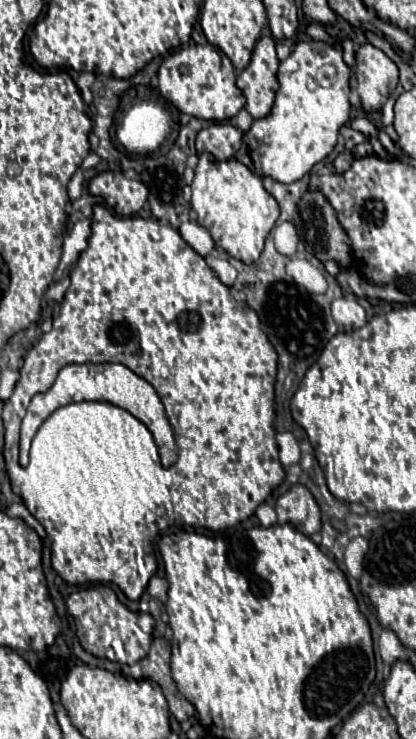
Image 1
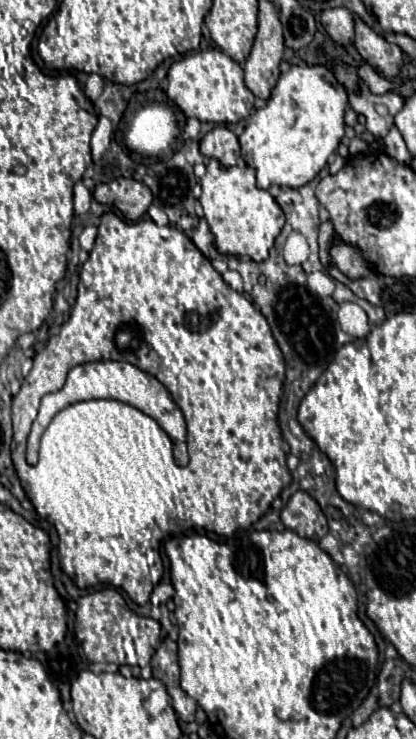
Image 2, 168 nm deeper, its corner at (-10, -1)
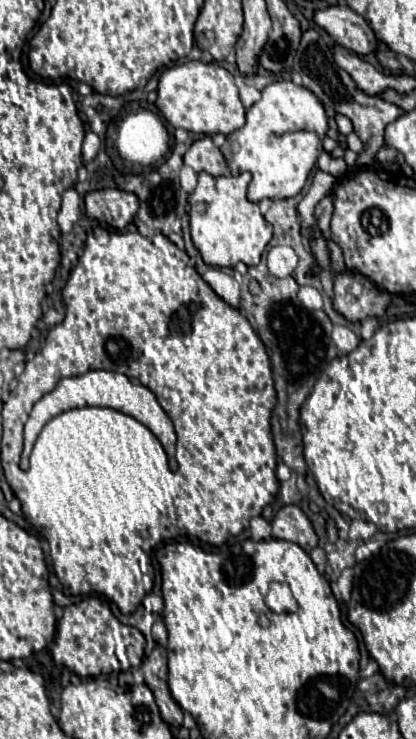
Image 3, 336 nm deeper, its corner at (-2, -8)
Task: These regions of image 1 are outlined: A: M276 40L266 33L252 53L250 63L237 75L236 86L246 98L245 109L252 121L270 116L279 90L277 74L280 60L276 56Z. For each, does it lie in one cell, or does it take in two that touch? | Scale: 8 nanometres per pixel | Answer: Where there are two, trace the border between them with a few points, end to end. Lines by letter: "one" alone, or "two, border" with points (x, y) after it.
A: one

